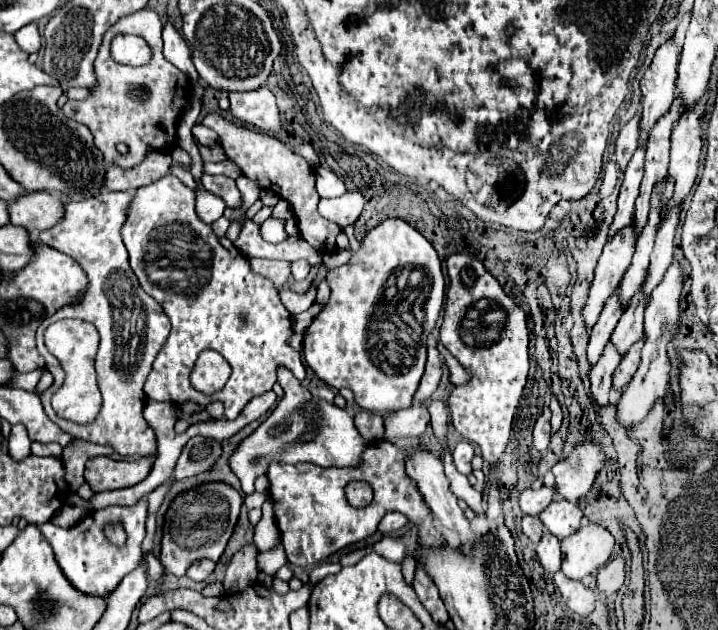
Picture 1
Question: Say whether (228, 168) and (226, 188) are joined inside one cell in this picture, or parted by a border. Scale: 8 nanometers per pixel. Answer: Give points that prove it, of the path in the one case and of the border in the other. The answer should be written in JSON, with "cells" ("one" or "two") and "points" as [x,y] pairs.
{"cells":"two","points":[[204,173],[207,172],[208,174],[213,174],[214,176],[227,176],[228,178],[233,178],[234,180],[236,180]]}

